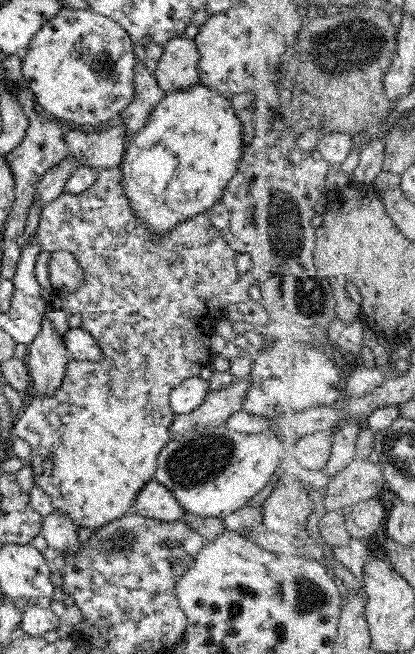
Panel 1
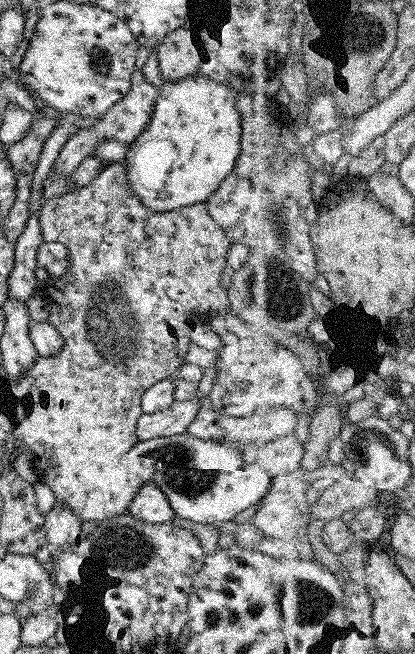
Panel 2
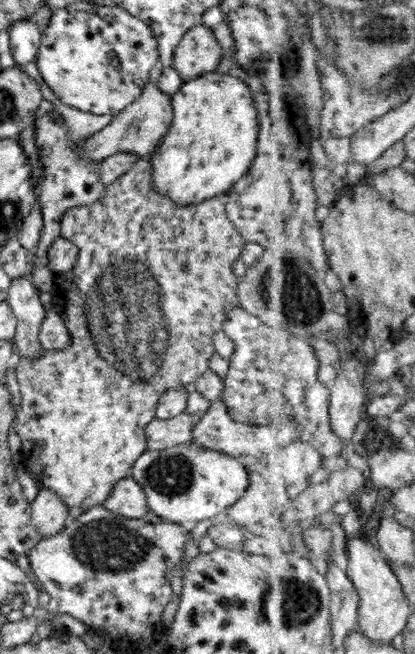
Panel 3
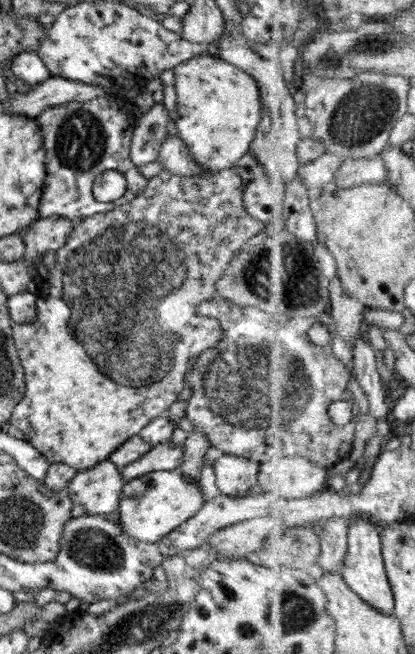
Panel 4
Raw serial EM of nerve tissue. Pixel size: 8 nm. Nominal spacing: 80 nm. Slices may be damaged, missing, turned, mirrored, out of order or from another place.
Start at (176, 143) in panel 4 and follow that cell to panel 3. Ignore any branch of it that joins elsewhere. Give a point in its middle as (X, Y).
(140, 128)

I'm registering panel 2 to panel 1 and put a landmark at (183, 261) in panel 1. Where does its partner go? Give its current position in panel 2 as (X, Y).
(180, 256)

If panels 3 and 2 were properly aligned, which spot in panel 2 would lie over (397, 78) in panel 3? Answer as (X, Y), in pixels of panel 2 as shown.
(381, 76)

